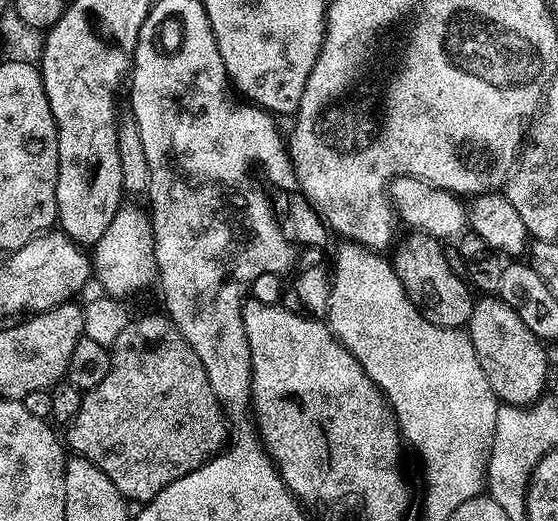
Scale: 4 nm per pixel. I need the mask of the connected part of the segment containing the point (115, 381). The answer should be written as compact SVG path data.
M148 314L145 318L133 317L110 349L112 351L110 376L106 376L106 380L102 380L102 384L98 384L98 388L83 391L78 416L74 416L74 420L67 423L66 426L66 430L68 430L66 446L73 455L93 462L99 470L106 472L106 476L110 476L110 480L114 480L114 488L118 488L118 492L122 492L125 498L133 503L143 504L149 502L154 496L158 496L158 492L162 492L162 488L174 484L174 480L194 472L202 464L206 464L211 458L221 453L225 449L226 439L230 434L230 426L227 426L229 423L226 421L224 408L216 399L214 388L210 388L210 380L206 376L206 368L202 368L202 360L198 360L198 352L194 352L194 348L190 348L186 336L182 336L182 332L171 318L167 316L159 318L156 314Z

